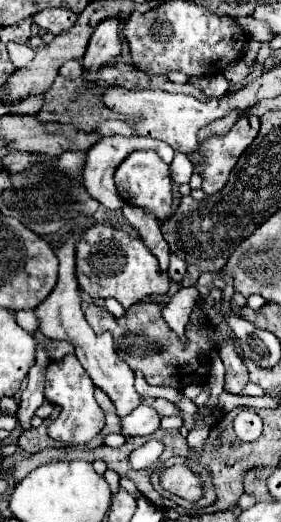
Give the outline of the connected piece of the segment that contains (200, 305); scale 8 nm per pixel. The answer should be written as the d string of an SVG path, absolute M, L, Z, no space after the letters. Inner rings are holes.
M211 289L211 295L207 299L199 297L185 329L185 345L163 321L161 309L163 303L141 301L131 305L123 319L113 319L113 315L107 309L89 305L85 309L85 319L97 335L105 331L113 335L117 355L123 355L127 359L125 363L133 371L141 371L149 385L167 385L173 389L183 389L189 383L201 383L201 377L209 369L209 349L217 349L225 337L233 335L221 317L221 293L217 289Z

